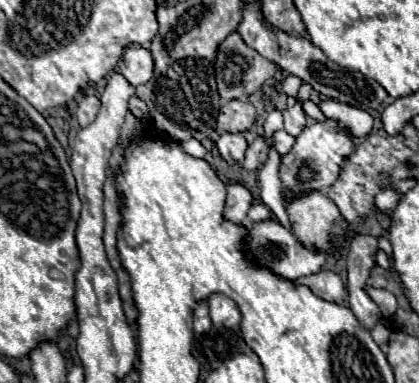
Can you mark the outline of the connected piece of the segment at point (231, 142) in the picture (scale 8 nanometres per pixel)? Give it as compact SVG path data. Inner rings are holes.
M224 133L216 141L216 147L224 161L240 163L244 159L244 151L248 145L246 145L246 139L242 137L242 133Z

